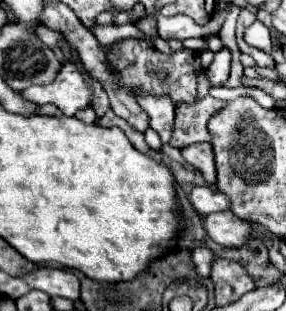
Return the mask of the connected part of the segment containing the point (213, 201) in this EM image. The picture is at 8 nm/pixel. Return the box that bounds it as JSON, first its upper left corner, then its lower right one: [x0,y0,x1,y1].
[190,186,230,214]

